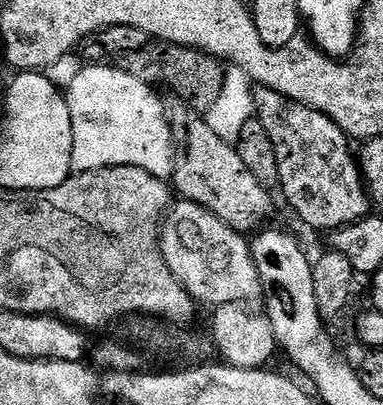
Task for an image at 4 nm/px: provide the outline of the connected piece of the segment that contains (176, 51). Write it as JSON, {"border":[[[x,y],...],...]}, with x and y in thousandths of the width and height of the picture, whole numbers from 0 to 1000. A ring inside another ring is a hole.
{"border":[[[394,109],[373,123],[313,133],[303,146],[308,170],[334,178],[334,188],[355,188],[355,198],[384,202],[405,217],[436,212],[457,242],[473,242],[501,269],[543,277],[569,254],[580,235],[593,165],[551,133],[527,123],[504,123],[491,114],[446,109]]]}

